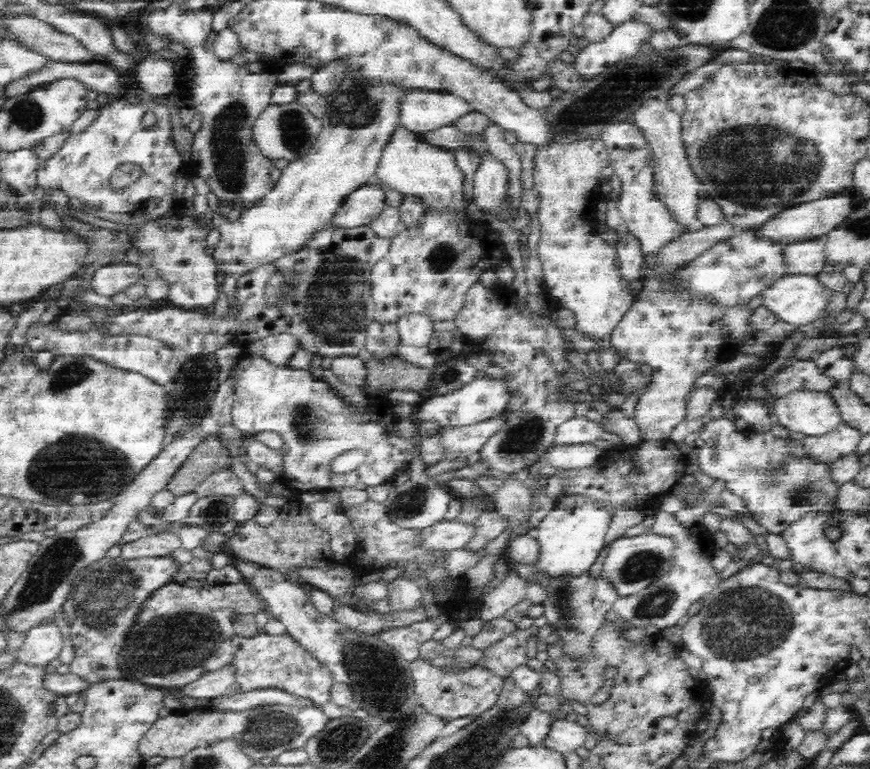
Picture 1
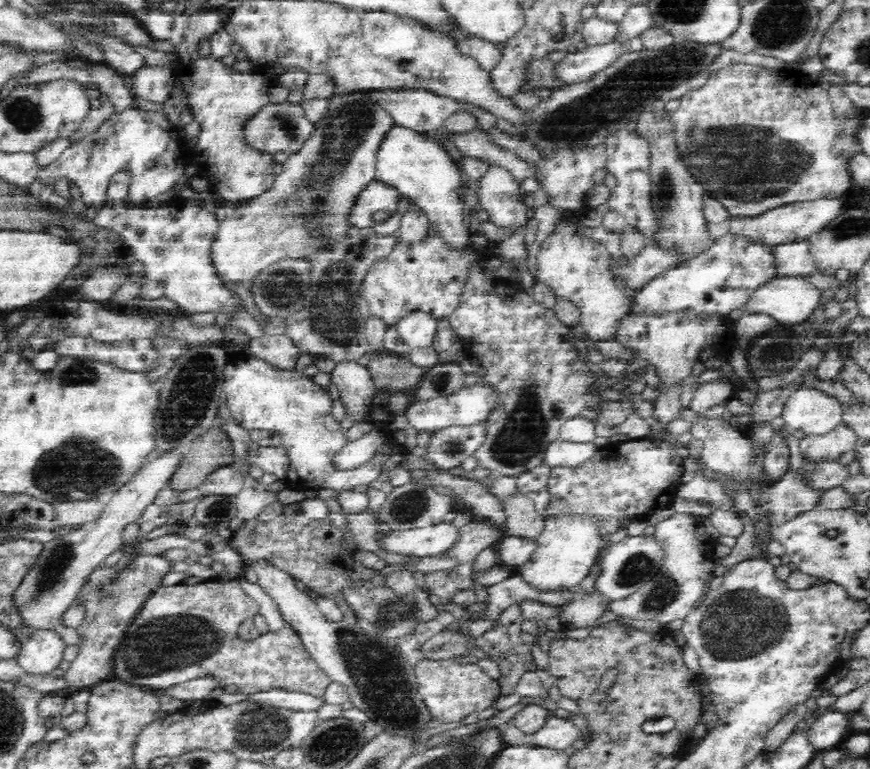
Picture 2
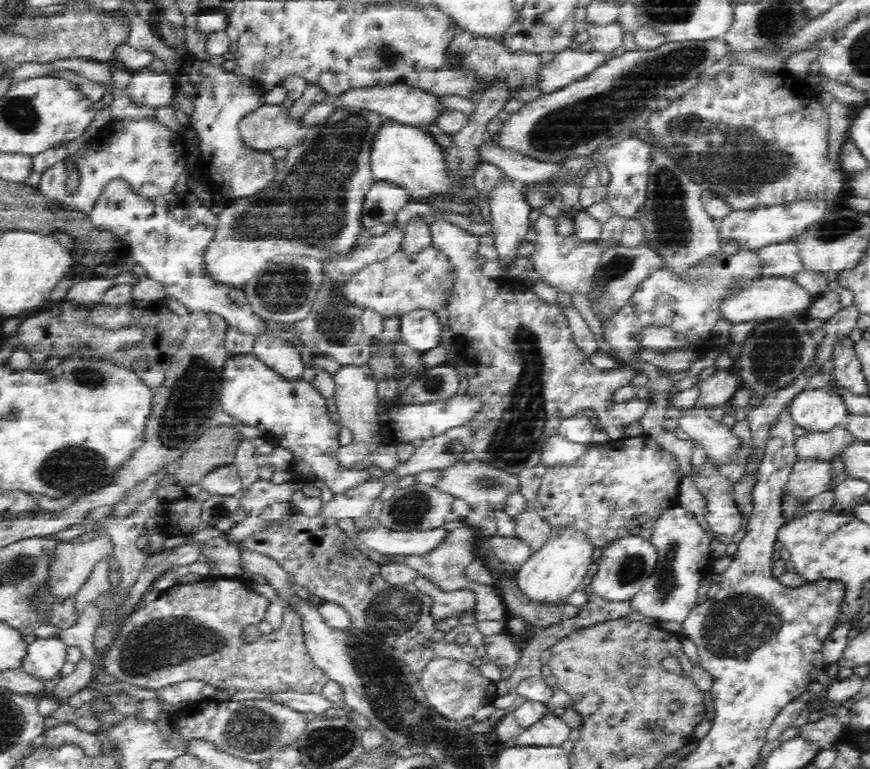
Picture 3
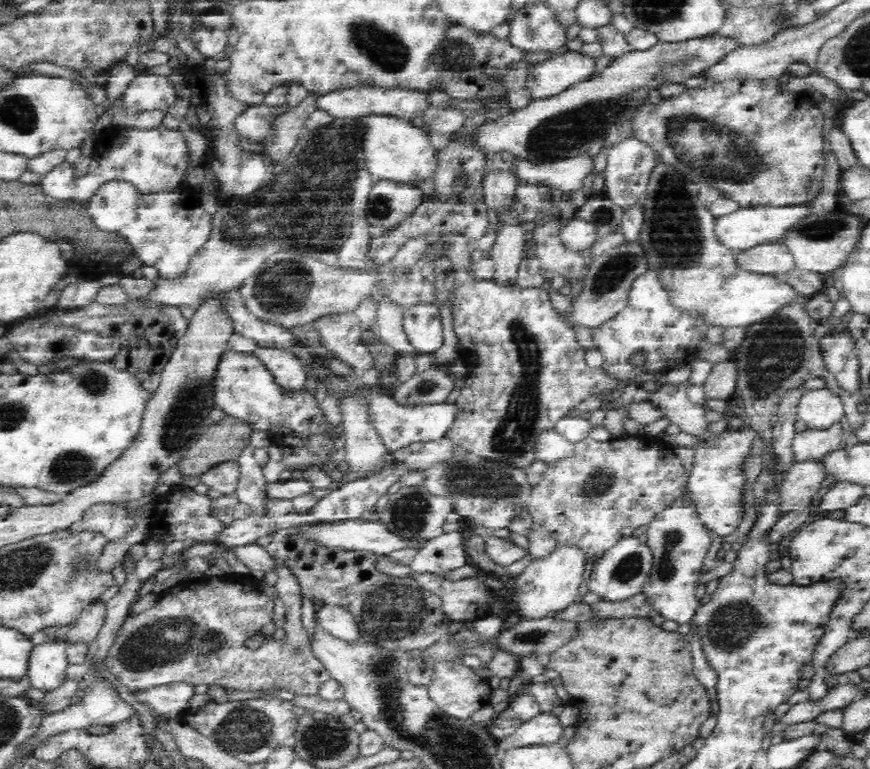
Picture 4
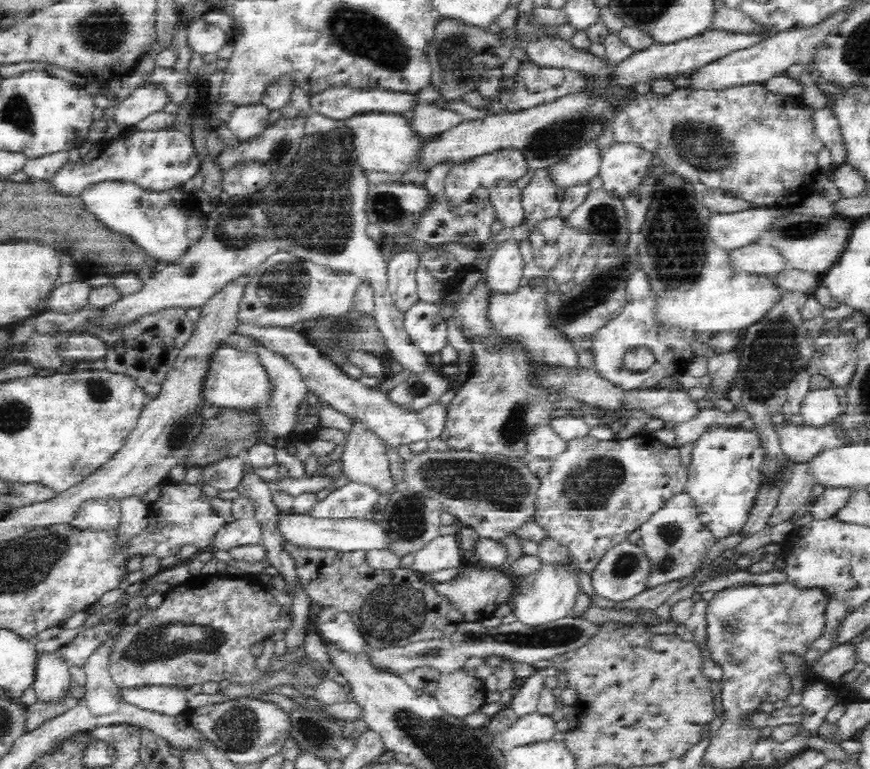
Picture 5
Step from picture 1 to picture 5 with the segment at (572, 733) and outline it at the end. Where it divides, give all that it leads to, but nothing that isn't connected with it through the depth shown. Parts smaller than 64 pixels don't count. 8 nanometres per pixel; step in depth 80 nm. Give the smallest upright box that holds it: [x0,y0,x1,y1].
[495,710,556,751]

